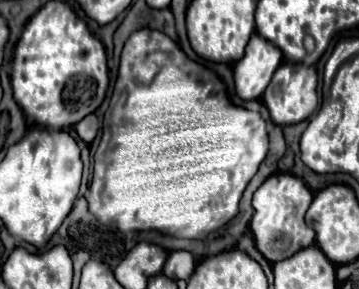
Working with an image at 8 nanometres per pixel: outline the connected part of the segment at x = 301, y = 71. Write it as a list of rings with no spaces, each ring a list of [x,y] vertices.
[[[283,62],[281,68],[273,74],[273,80],[269,82],[269,88],[265,88],[261,96],[263,104],[267,106],[271,120],[279,126],[285,124],[297,124],[311,116],[311,112],[317,108],[317,72],[313,66],[305,66],[301,62]]]

